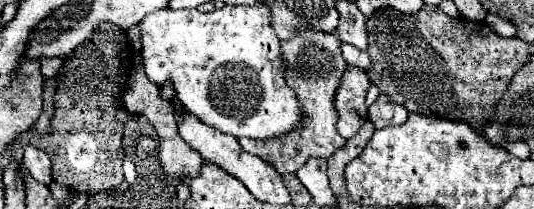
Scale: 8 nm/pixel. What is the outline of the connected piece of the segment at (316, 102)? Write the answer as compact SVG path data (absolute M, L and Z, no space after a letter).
M296 33L292 41L282 43L282 61L286 67L284 79L292 89L296 89L300 103L304 107L304 129L300 133L280 137L276 141L252 141L252 139L240 139L240 145L246 153L258 155L260 159L268 161L282 177L288 173L296 173L310 157L328 159L336 149L346 145L346 139L338 135L336 131L336 109L334 109L334 93L340 85L340 77L346 69L346 61L340 53L340 41L336 35L324 35L324 33Z

